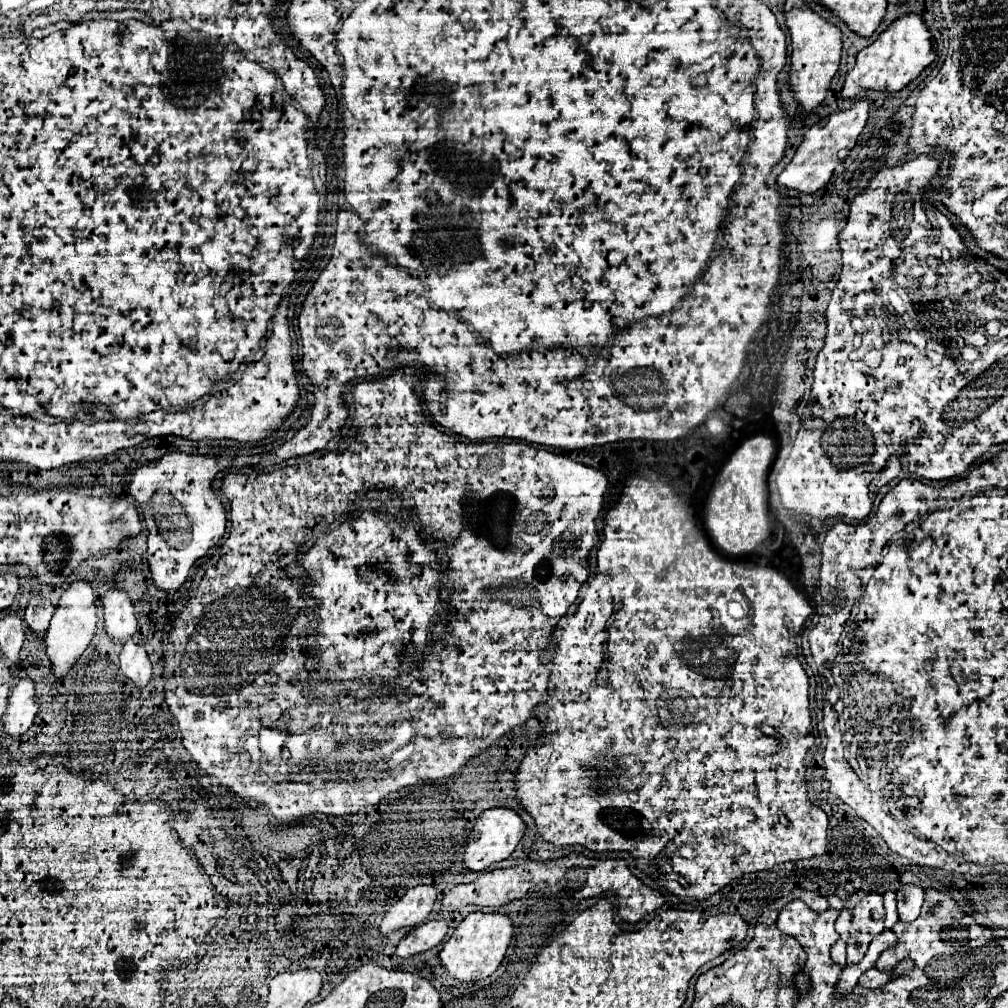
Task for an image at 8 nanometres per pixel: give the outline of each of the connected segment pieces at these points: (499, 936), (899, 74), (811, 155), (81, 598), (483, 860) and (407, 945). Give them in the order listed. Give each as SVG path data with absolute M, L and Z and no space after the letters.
M472 912L460 922L460 926L454 930L454 934L444 942L444 946L440 950L442 966L446 968L446 972L450 976L454 976L456 980L462 980L462 982L486 978L498 970L498 966L510 946L512 932L514 932L514 928L512 928L512 920L508 914Z
M906 12L904 16L896 18L870 46L858 52L856 64L846 76L842 96L854 98L868 88L898 92L908 82L912 82L928 64L932 64L934 58L936 58L936 46L924 18L916 12Z
M858 100L852 108L848 110L836 110L832 114L828 114L826 118L818 120L806 134L802 144L798 146L792 162L782 170L782 174L778 176L778 184L786 186L786 188L794 188L798 192L816 192L820 190L832 176L834 168L838 164L844 162L844 158L848 156L848 152L854 148L856 138L860 136L860 132L866 126L866 118L868 118L868 100Z
M74 580L60 596L56 614L52 616L50 628L46 632L46 654L54 666L54 674L58 680L62 680L62 676L72 668L72 664L80 658L80 654L90 644L92 634L96 630L96 622L98 618L94 604L94 588L86 580Z
M504 806L484 810L476 818L474 830L470 834L470 842L468 842L468 848L466 848L466 854L464 854L464 864L474 872L488 870L490 866L508 858L514 852L514 848L518 846L518 842L524 836L524 830L526 830L526 824L524 824L524 820L520 818L520 814L516 810L504 808Z
M428 920L408 932L396 946L396 954L400 958L410 958L414 954L426 952L442 942L442 938L448 932L448 924L444 920Z

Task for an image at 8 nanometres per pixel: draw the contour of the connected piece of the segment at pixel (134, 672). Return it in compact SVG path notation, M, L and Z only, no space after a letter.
M134 640L124 642L122 652L120 652L120 668L140 688L144 688L148 684L148 680L152 678L152 664L148 660L148 654Z

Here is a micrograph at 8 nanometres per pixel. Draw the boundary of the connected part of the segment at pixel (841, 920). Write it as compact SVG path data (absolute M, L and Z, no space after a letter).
M846 908L840 910L840 916L836 920L836 932L838 932L840 939L844 942L848 942L850 939L850 934L848 934L848 928L850 928L850 922L852 922L852 916Z

